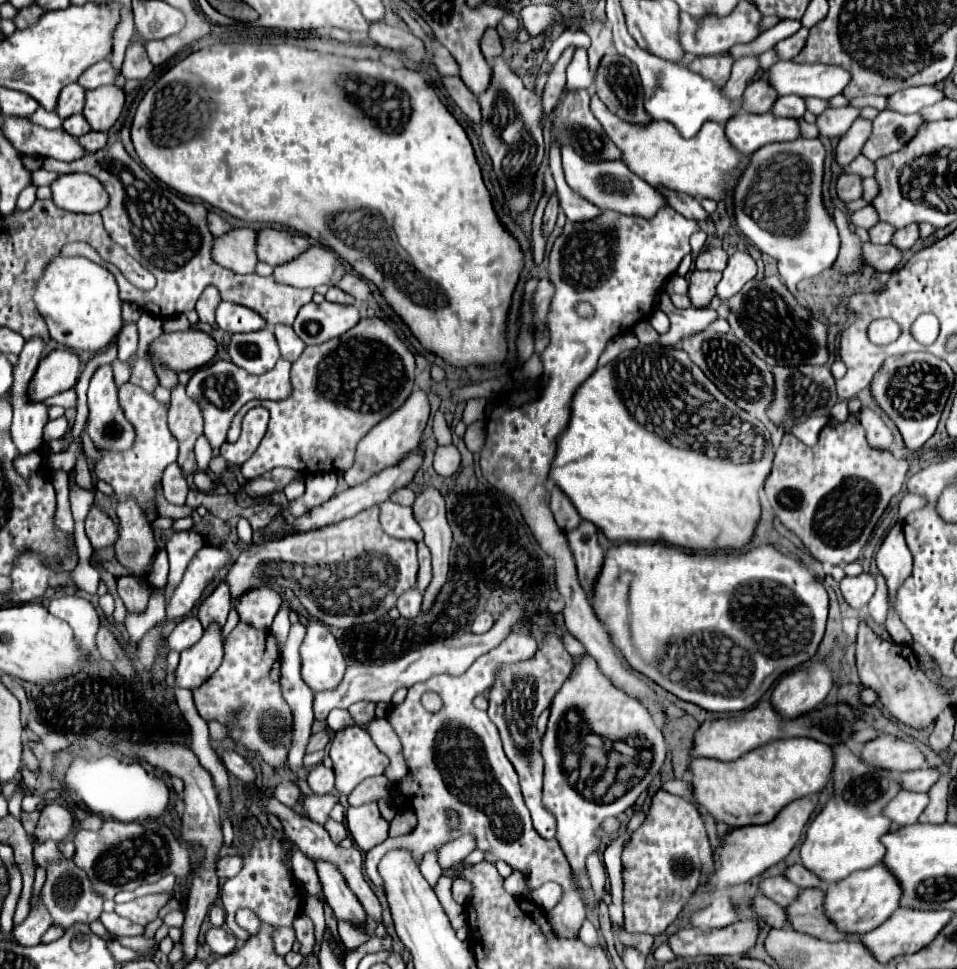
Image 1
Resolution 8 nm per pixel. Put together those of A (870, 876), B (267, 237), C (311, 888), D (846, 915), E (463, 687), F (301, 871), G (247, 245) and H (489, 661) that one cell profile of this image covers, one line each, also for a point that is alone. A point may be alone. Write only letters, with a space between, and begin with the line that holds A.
A D
B
C F
E H
G

